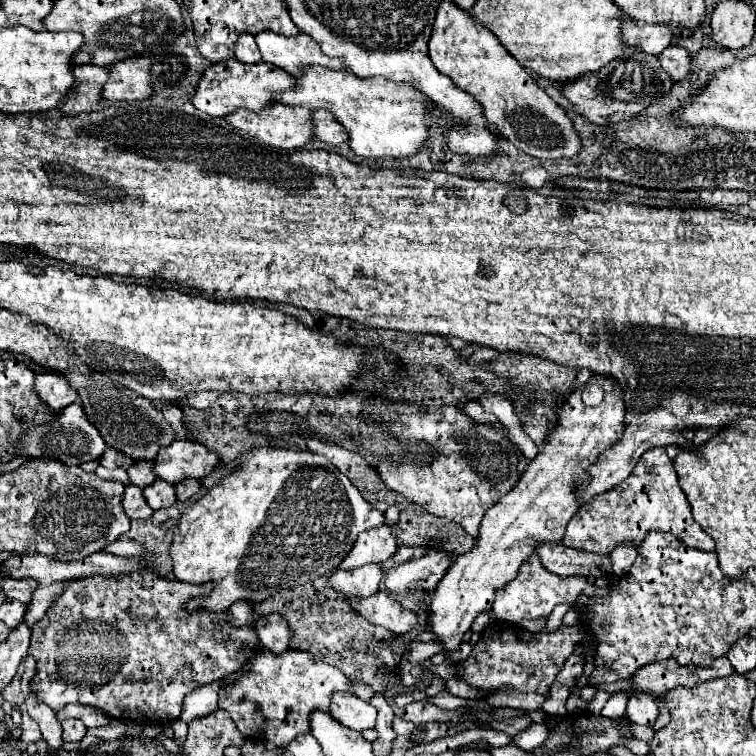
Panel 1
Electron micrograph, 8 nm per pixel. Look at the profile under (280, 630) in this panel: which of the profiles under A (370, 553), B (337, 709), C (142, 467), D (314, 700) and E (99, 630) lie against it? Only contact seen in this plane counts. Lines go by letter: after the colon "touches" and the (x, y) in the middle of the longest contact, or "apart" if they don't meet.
A: apart
B: apart
C: apart
D: touches (270, 650)
E: touches (256, 631)

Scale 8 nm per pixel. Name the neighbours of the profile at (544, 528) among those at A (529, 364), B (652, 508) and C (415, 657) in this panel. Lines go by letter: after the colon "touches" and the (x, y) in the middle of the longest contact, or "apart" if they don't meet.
A: touches (547, 437)
B: touches (569, 521)
C: touches (440, 643)

